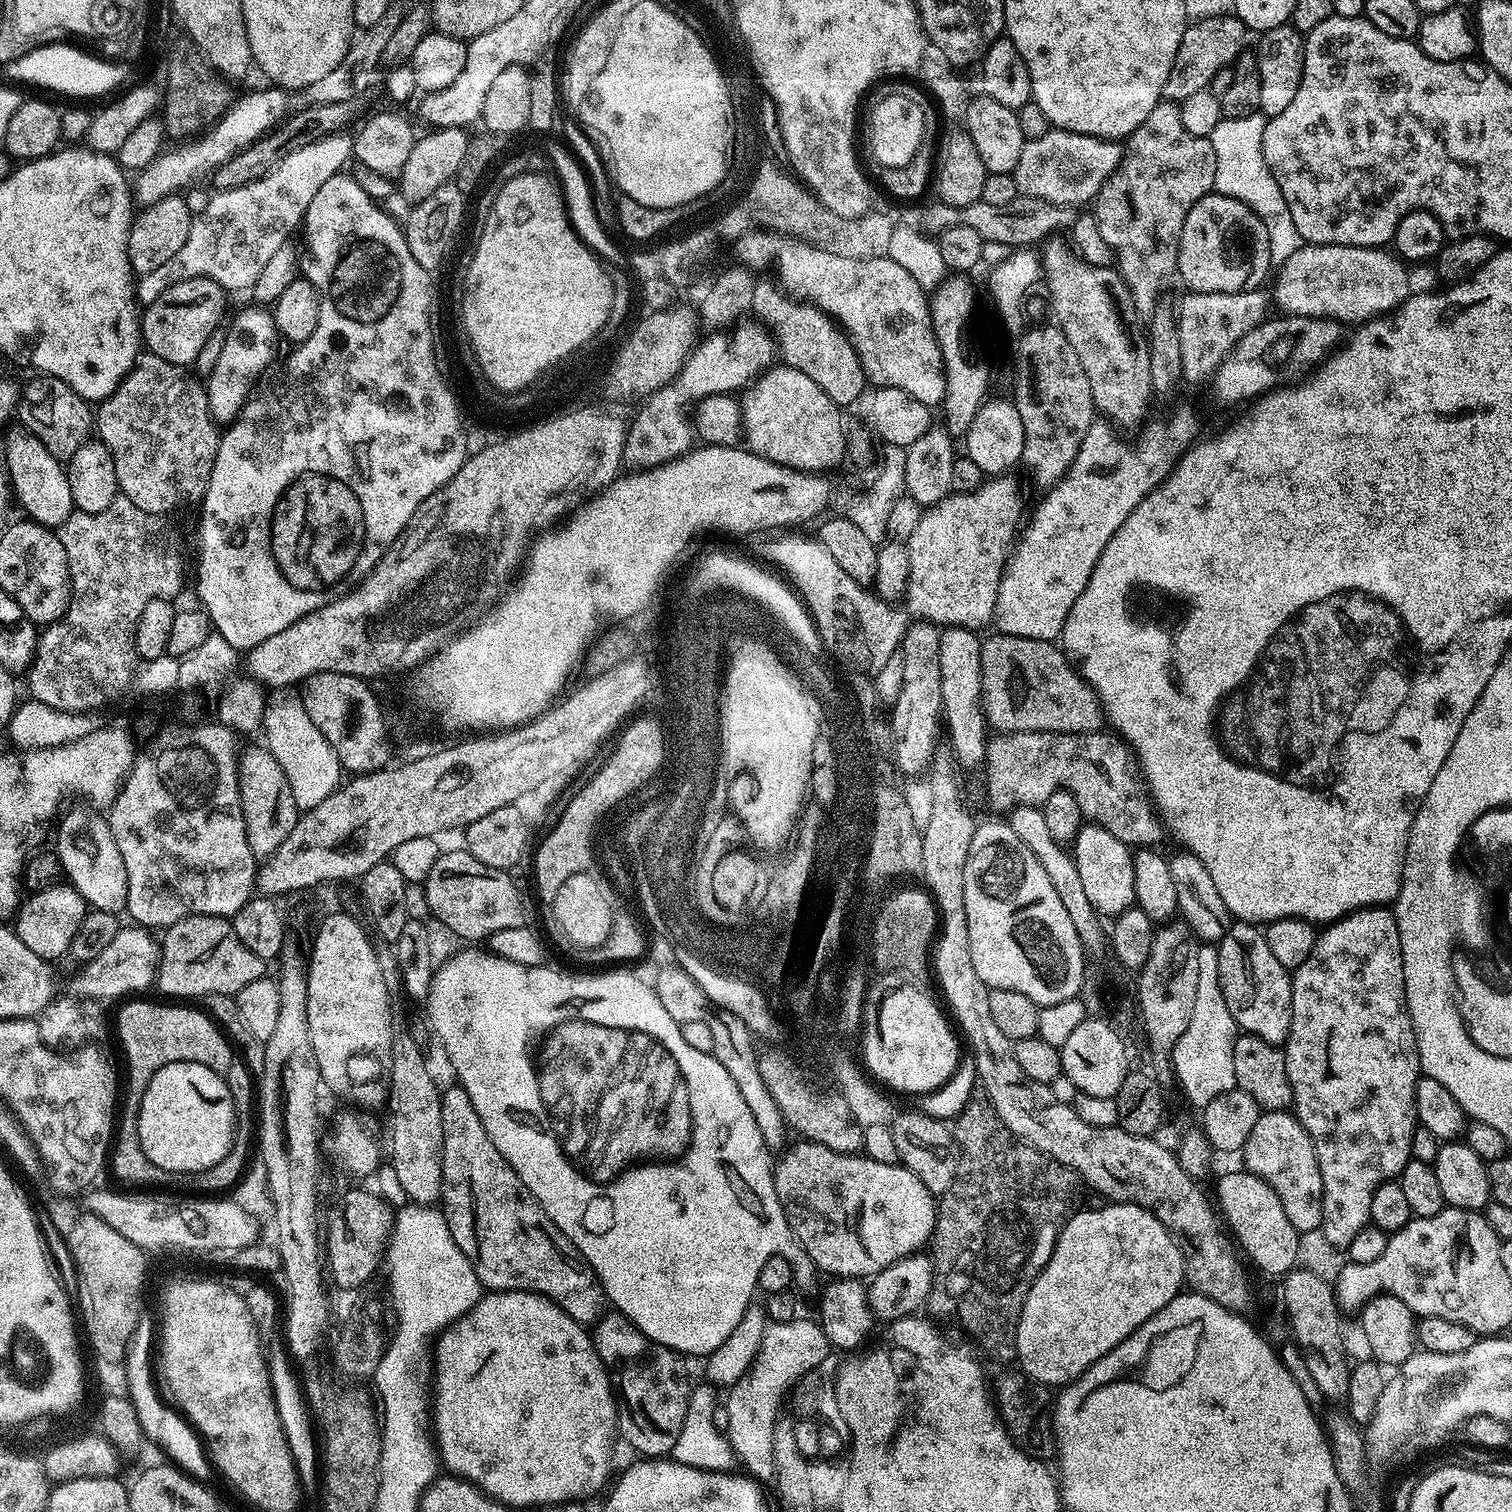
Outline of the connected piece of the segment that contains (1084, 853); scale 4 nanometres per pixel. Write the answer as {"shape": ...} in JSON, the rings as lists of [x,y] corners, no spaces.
{"shape":[[[1088,822],[1076,833],[1070,851],[1078,866],[1078,875],[1082,877],[1086,898],[1090,898],[1090,906],[1094,906],[1101,917],[1115,918],[1135,905],[1133,849],[1129,845],[1114,838],[1102,825]]]}

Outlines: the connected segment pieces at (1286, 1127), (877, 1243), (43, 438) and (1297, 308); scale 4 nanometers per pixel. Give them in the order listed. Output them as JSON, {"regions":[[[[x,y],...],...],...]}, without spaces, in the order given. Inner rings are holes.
{"regions":[[[[1261,1111],[1258,1122],[1254,1122],[1254,1130],[1250,1130],[1250,1138],[1246,1138],[1242,1149],[1243,1167],[1262,1178],[1278,1194],[1278,1202],[1282,1202],[1282,1210],[1286,1210],[1286,1218],[1290,1218],[1290,1226],[1294,1226],[1301,1234],[1316,1232],[1322,1222],[1322,1202],[1324,1201],[1324,1179],[1318,1166],[1318,1158],[1314,1150],[1314,1140],[1302,1126],[1300,1117],[1291,1111]]],[[[801,1139],[800,1144],[789,1143],[783,1149],[784,1157],[775,1161],[772,1177],[774,1178],[774,1186],[776,1193],[780,1199],[782,1210],[788,1219],[788,1227],[794,1240],[800,1243],[799,1247],[806,1253],[810,1254],[810,1258],[814,1261],[817,1269],[821,1273],[829,1272],[829,1277],[857,1277],[857,1278],[872,1278],[876,1273],[883,1271],[884,1268],[898,1262],[904,1256],[909,1256],[912,1253],[919,1253],[932,1239],[932,1232],[938,1227],[936,1218],[937,1201],[934,1199],[933,1193],[926,1190],[926,1186],[922,1186],[922,1182],[917,1176],[904,1167],[903,1164],[887,1164],[886,1162],[874,1162],[870,1157],[863,1154],[853,1154],[850,1152],[835,1152],[826,1146],[817,1144],[810,1140]]],[[[55,378],[38,379],[24,392],[24,401],[20,404],[20,420],[24,423],[21,425],[37,436],[54,458],[67,462],[93,435],[93,405],[82,399],[66,382]]],[[[1305,243],[1279,265],[1274,302],[1289,316],[1323,316],[1356,326],[1395,312],[1408,299],[1408,272],[1403,267],[1407,268],[1384,248]]]]}

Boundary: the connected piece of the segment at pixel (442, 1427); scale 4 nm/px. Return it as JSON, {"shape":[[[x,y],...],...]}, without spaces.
{"shape":[[[488,1292],[477,1304],[445,1331],[434,1348],[434,1439],[443,1467],[449,1473],[462,1476],[483,1489],[493,1499],[512,1508],[535,1509],[537,1504],[580,1502],[592,1496],[614,1468],[613,1441],[618,1436],[616,1427],[616,1398],[608,1371],[594,1346],[589,1329],[566,1314],[552,1300],[537,1292]]]}

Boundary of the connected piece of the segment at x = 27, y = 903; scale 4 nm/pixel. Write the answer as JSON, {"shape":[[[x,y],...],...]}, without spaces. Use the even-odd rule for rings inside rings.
{"shape":[[[67,882],[51,884],[31,893],[32,896],[21,903],[14,917],[14,931],[38,958],[56,962],[59,956],[67,957],[72,951],[74,934],[78,934],[78,925],[90,910],[90,905],[78,894],[78,890]],[[16,923],[16,924],[15,924]]]}

